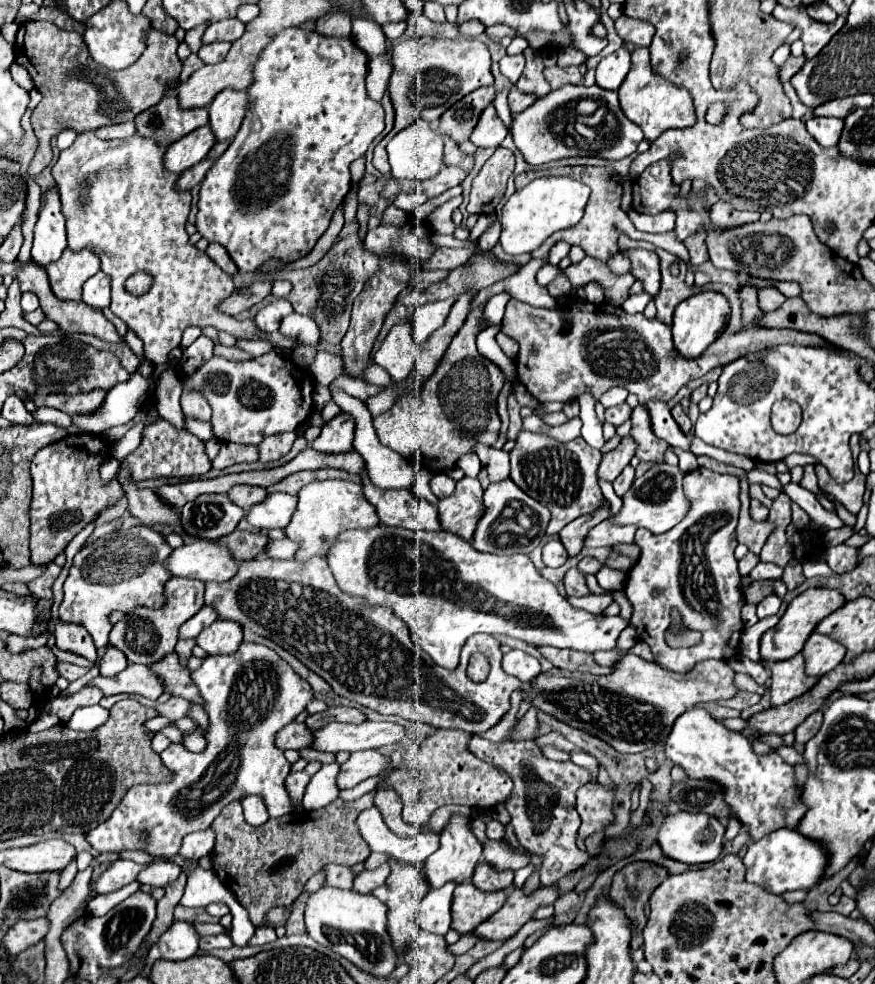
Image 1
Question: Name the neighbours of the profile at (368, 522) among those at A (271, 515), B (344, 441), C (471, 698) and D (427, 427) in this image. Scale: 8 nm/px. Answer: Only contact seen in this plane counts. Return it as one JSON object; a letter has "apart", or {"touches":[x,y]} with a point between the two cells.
{"A":{"touches":[292,513]},"B":"apart","C":{"touches":[309,558]},"D":"apart"}

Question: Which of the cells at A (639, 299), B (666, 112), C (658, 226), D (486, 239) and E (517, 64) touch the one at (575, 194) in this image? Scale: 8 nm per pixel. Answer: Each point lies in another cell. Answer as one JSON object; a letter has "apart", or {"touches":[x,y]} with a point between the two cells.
{"A":"apart","B":"apart","C":"apart","D":{"touches":[500,231]},"E":"apart"}

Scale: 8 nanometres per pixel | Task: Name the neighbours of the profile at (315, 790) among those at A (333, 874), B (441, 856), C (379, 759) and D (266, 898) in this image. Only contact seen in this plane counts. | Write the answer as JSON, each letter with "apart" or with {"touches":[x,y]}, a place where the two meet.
{"A":"apart","B":"apart","C":{"touches":[336,778]},"D":{"touches":[321,807]}}

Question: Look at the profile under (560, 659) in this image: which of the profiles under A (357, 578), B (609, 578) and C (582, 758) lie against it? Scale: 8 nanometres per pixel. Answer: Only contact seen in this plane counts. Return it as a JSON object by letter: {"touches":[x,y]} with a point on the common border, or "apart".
{"A":{"touches":[566,648]},"B":"apart","C":"apart"}

